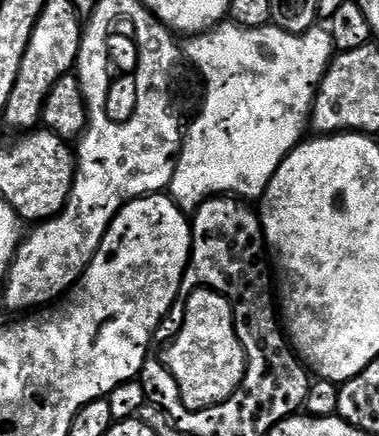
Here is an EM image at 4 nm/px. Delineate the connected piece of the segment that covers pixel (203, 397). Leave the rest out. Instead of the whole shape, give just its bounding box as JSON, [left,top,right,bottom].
[164,288,247,412]

